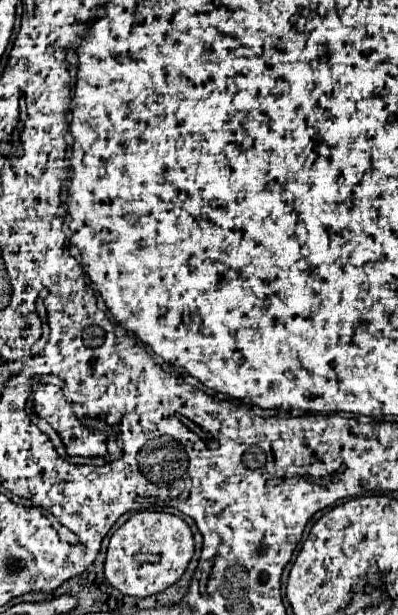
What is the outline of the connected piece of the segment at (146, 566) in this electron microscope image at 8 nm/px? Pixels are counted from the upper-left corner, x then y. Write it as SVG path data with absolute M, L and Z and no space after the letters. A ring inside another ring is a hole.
M134 512L110 538L104 574L106 580L128 596L150 596L172 586L186 570L194 554L194 540L190 526L174 514L164 512ZM150 554L150 556L138 556Z

